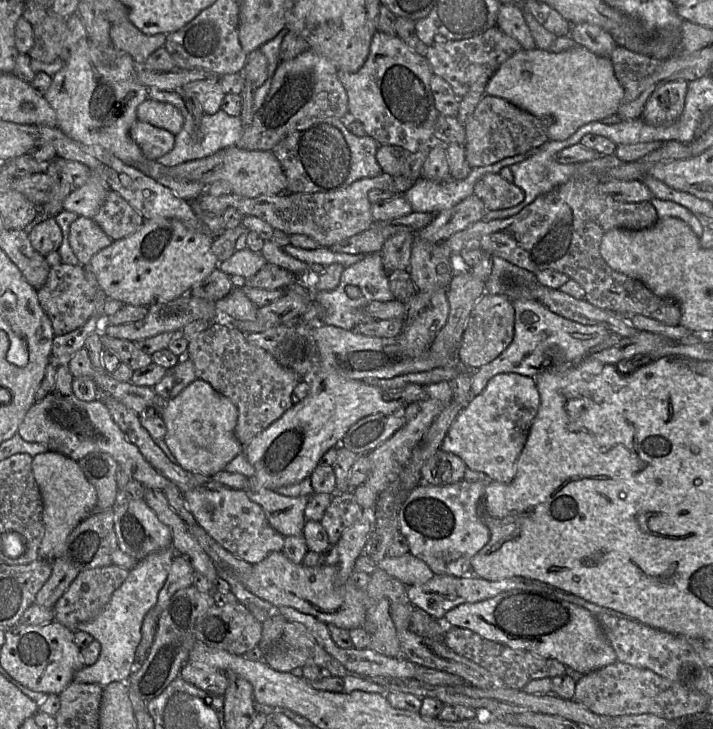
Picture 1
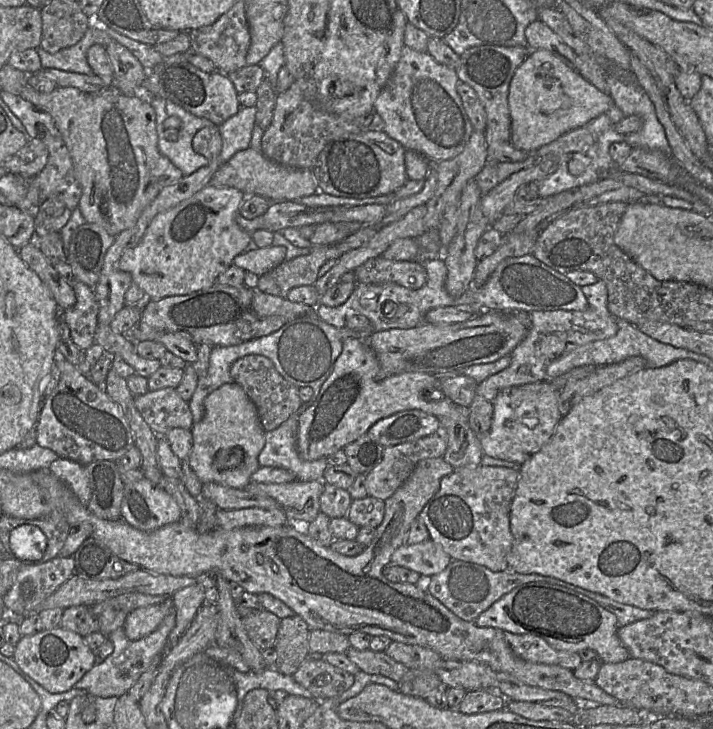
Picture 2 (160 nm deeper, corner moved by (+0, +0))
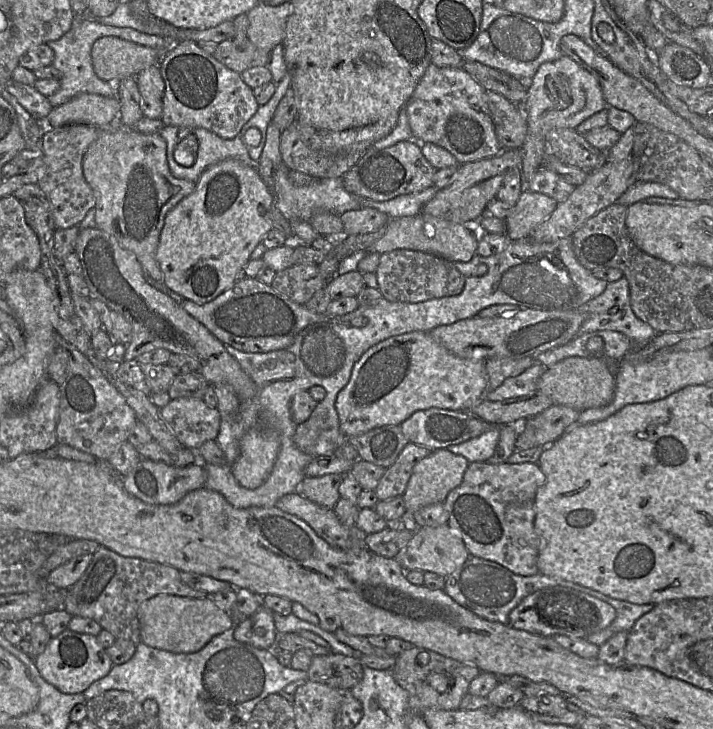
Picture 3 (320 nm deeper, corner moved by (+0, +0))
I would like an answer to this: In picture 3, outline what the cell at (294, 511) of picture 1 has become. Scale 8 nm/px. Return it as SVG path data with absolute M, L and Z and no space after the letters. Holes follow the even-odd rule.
M345 474L306 477L297 486L296 494L318 505L333 508L340 500L339 486Z

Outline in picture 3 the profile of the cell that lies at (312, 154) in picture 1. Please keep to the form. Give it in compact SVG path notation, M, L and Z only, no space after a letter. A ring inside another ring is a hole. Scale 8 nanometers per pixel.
M400 141L383 149L376 149L373 145L367 147L357 162L341 176L341 180L344 188L358 198L382 202L432 187L436 171L422 154L418 142Z

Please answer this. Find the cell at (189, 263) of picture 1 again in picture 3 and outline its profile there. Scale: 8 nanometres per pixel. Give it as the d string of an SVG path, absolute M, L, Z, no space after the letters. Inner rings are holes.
M235 159L221 161L206 169L195 190L178 202L166 215L155 258L163 274L162 281L183 298L204 304L245 278L243 269L252 252L273 228L271 210L274 199L256 168Z

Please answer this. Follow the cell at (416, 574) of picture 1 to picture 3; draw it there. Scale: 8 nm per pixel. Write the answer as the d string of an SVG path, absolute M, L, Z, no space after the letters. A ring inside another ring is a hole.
M448 524L438 527L417 528L412 539L395 557L405 570L433 572L444 577L453 573L470 557L463 540Z

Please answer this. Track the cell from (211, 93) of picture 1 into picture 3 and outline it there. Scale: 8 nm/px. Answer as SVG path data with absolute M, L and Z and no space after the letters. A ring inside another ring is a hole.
M184 40L174 43L162 54L158 67L164 82L161 120L165 126L204 128L223 139L234 139L260 106L254 97L253 89L242 80L241 75L220 63L195 41Z

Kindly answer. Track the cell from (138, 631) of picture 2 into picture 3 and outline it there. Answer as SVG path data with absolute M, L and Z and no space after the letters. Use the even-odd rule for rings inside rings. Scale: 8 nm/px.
M158 595L143 601L137 611L141 643L177 654L200 651L211 639L234 627L233 618L210 598L192 599Z

